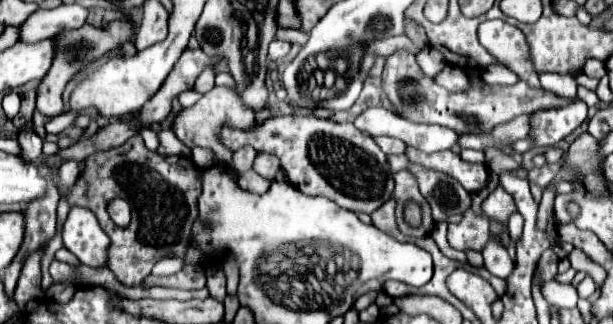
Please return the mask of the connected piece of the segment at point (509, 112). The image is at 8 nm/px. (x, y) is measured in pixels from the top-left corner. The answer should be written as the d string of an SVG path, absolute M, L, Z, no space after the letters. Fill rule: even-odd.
M399 51L387 57L383 69L383 89L399 109L401 117L413 123L437 123L449 127L457 133L489 133L495 125L507 123L517 115L531 115L539 109L551 109L569 105L571 99L561 99L543 89L531 89L527 83L519 81L511 87L507 85L471 85L467 93L451 93L439 87L431 77L427 77L417 65L411 53Z

